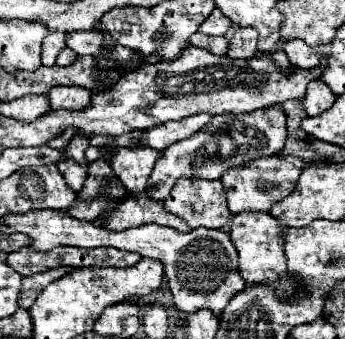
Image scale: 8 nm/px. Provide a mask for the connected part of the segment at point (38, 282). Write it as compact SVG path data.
M49 269L47 273L37 273L35 277L23 277L23 283L21 283L21 289L19 289L19 307L23 309L29 309L37 295L53 281L57 281L59 277L67 275L67 271L71 269Z

